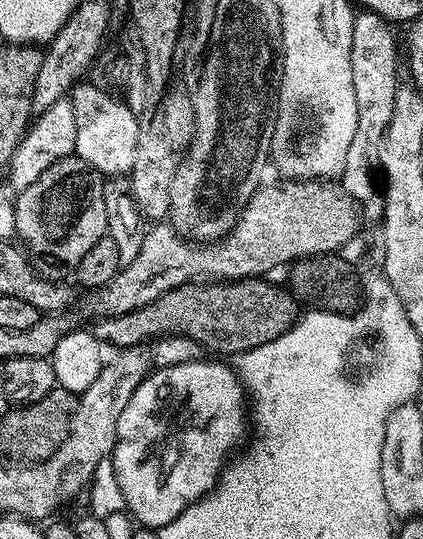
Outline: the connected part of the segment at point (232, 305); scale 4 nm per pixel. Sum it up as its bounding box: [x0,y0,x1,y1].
[92,277,300,355]

